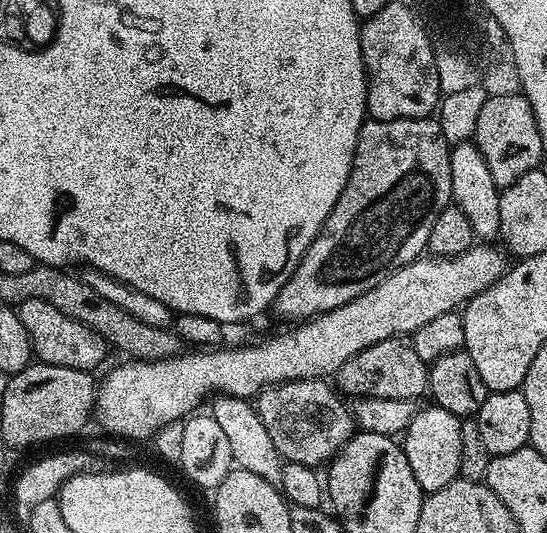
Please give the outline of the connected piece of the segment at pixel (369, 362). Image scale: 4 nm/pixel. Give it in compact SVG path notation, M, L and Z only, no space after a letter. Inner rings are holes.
M393 336L384 342L376 342L376 346L368 346L368 350L360 350L336 374L337 387L343 393L351 392L351 397L361 398L375 396L376 398L408 398L417 401L418 395L427 391L426 373L427 361L416 354L413 343L409 339Z

